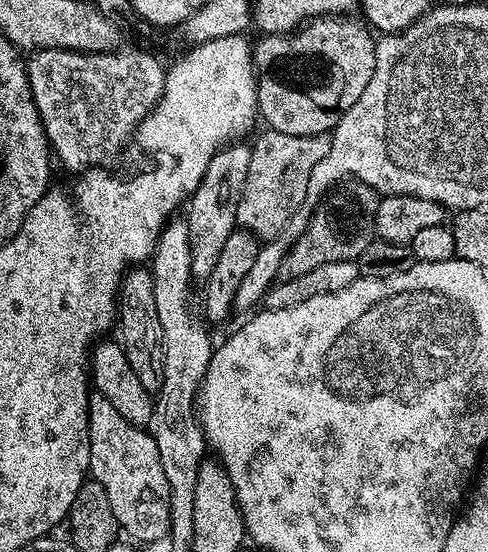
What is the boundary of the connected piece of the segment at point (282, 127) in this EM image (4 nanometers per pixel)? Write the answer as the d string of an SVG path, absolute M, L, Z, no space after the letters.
M318 16L291 32L261 35L261 40L252 44L252 64L256 67L256 106L263 123L265 120L271 131L299 136L331 133L342 114L346 114L346 110L362 98L362 90L366 90L370 74L374 74L376 40L359 19L348 19L352 18Z

